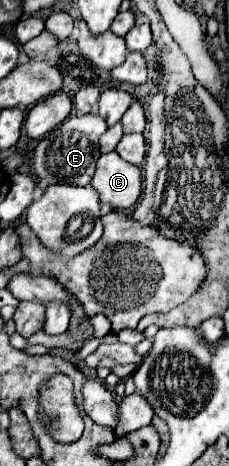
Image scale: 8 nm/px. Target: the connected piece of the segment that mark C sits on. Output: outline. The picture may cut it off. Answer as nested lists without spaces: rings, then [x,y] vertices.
[[[116,152],[102,154],[100,160],[98,160],[96,174],[92,178],[92,186],[98,192],[102,204],[110,204],[112,208],[120,208],[120,210],[132,208],[136,204],[136,200],[140,198],[140,192],[142,192],[140,168],[134,166],[134,164],[130,164],[130,162],[126,162],[126,160],[122,160]]]

